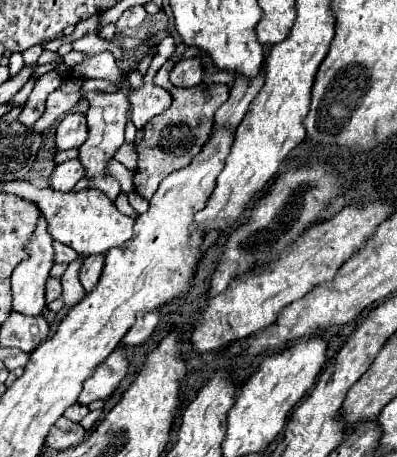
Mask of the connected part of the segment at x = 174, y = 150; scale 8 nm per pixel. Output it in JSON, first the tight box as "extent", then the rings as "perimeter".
{"extent":[134,61,230,201],"perimeter":[[[166,61],[154,77],[154,85],[160,85],[168,93],[172,93],[172,105],[164,113],[152,117],[142,127],[144,137],[136,147],[140,159],[138,159],[138,169],[134,173],[134,191],[140,197],[144,197],[146,201],[152,199],[154,191],[158,189],[158,185],[164,177],[186,167],[200,153],[200,149],[204,147],[204,143],[210,137],[208,133],[212,133],[212,115],[218,111],[218,107],[222,103],[228,101],[228,95],[230,95],[228,85],[210,85],[210,99],[208,99],[208,85],[204,85],[204,83],[190,87],[190,89],[172,87],[172,83],[168,79],[172,67],[174,67],[174,61]]]}

